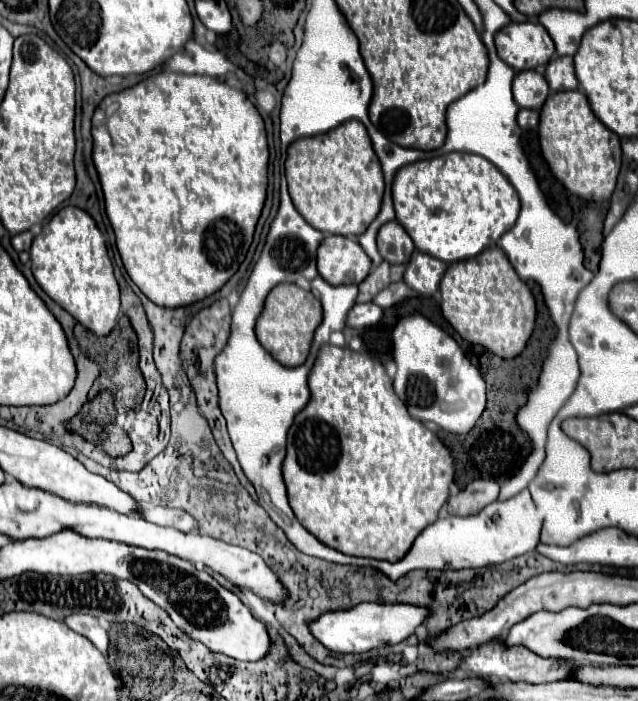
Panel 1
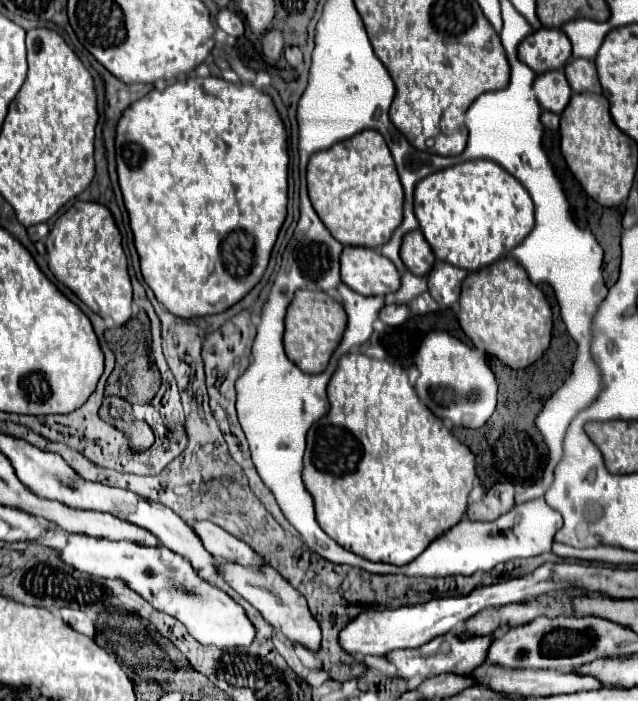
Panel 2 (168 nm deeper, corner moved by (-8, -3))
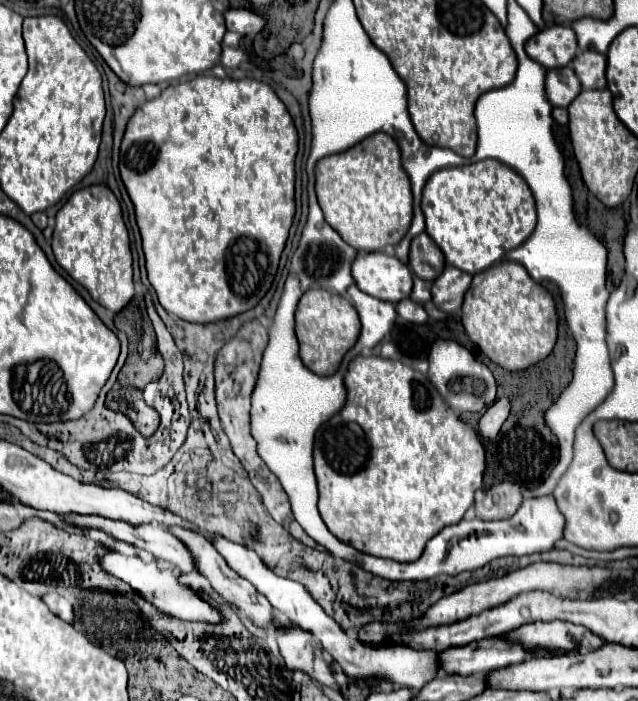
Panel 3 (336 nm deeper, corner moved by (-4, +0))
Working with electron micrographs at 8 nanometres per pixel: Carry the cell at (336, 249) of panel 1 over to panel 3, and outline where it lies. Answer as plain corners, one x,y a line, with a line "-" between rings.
357,252
351,276
361,292
393,304
407,298
413,286
409,268
385,252

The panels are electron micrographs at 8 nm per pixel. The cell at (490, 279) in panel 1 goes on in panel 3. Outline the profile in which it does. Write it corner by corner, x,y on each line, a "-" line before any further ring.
511,260
497,262
473,276
463,300
463,328
467,336
499,366
525,370
547,358
557,340
557,314
551,294

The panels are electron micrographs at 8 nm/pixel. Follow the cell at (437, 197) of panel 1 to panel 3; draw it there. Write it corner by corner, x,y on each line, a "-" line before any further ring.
479,160
467,166
437,170
423,188
421,210
425,216
425,232
441,248
441,252
445,254
445,262
451,266
459,266
469,274
489,268
507,250
513,250
519,244
523,244
523,240
529,238
537,224
535,200
531,196
527,182
499,160

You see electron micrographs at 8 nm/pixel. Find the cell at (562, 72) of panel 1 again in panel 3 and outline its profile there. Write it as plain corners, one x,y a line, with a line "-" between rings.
593,50
577,54
571,62
583,88
605,88
607,86
605,64
607,64
605,56
599,52
593,52

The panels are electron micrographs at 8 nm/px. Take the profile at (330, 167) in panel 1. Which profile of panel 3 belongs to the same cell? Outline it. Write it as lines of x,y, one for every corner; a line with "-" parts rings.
383,132
367,136
363,142
357,142
345,152
321,158
315,166
315,192
317,192
319,206
325,214
325,222
335,232
339,232
339,236
355,250
373,252
373,250
381,250
387,244
395,246
403,238
405,230
409,230
409,222
413,216
413,198
411,198
409,178
401,168
397,142

